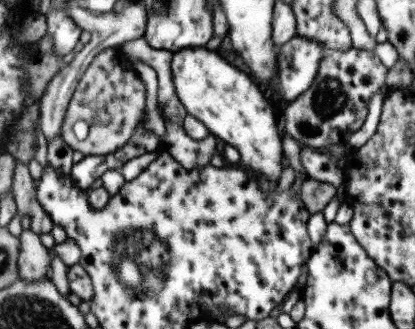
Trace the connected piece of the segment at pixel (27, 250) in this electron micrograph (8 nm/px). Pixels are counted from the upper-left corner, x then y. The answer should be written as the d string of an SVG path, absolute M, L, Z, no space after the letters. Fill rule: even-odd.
M23 229L20 237L20 253L17 259L18 279L25 282L41 280L51 275L52 256L31 229Z

